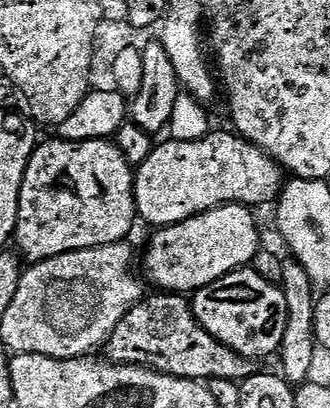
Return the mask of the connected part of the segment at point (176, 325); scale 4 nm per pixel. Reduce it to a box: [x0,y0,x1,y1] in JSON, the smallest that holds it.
[105,293,260,381]

